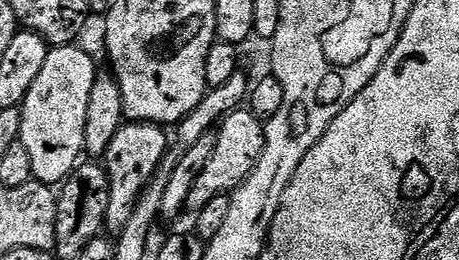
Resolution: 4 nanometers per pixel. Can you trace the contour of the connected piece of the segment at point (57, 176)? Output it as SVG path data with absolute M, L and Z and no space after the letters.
M68 44L48 49L45 68L41 68L37 80L33 80L33 88L29 88L21 103L23 119L19 141L22 142L25 152L29 152L29 160L33 160L33 178L37 182L62 183L80 165L85 154L85 115L89 112L89 92L93 92L97 67L94 60L77 47L78 45Z

